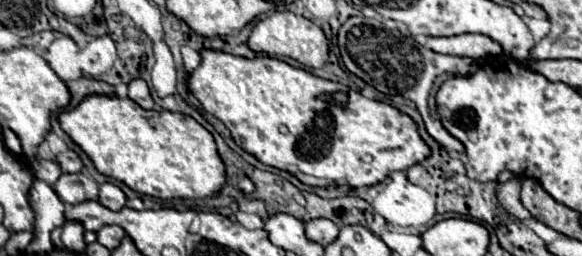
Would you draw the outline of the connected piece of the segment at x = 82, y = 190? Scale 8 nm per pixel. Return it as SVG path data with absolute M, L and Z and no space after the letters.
M62 173L62 177L56 181L54 191L64 203L78 205L84 201L98 201L98 187L92 179L88 179L84 173Z

